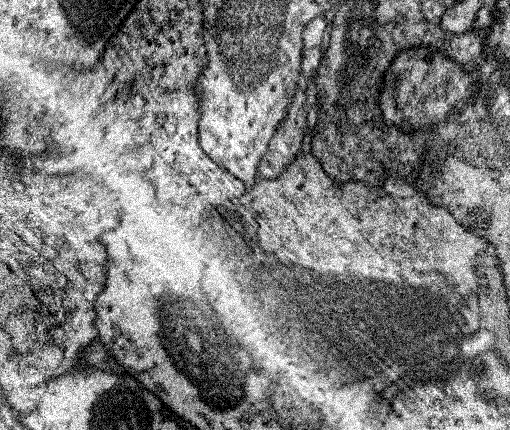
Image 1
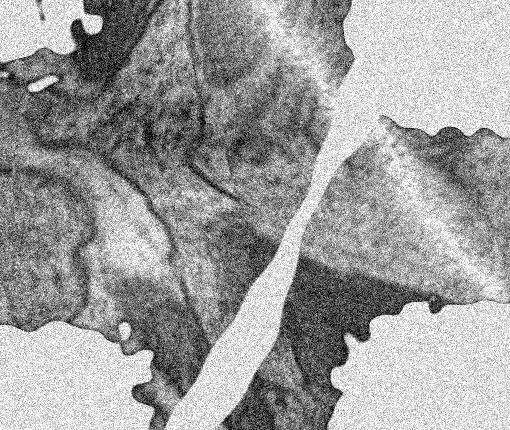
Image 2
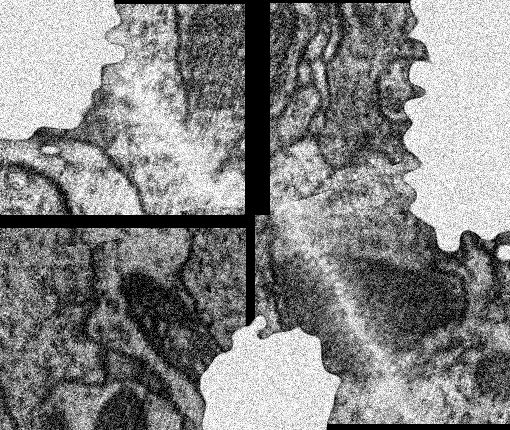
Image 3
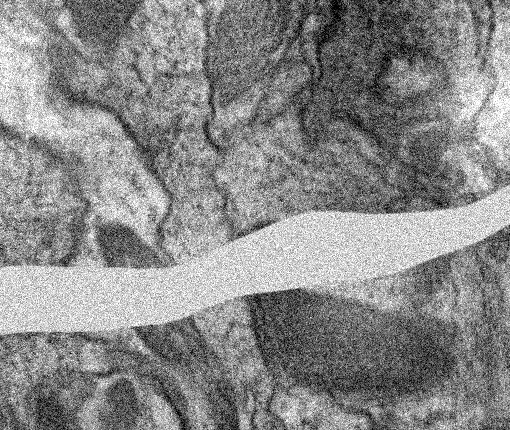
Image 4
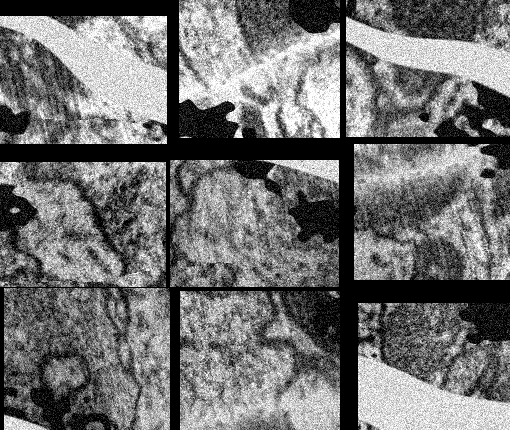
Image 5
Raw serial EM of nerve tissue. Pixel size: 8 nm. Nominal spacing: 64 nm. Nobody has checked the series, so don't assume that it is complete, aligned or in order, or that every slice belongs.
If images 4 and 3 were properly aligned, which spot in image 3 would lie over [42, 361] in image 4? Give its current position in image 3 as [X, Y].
[47, 373]

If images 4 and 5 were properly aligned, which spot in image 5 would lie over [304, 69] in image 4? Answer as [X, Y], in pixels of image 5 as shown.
[484, 364]

